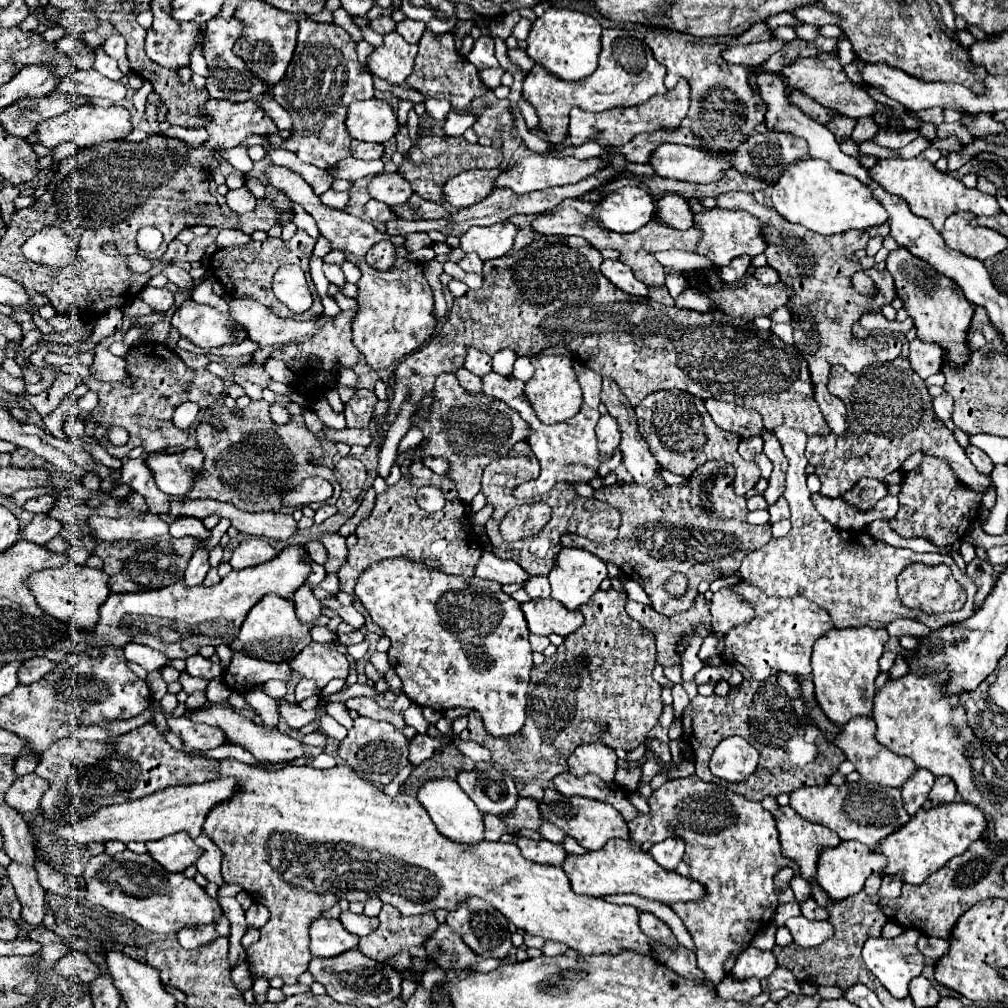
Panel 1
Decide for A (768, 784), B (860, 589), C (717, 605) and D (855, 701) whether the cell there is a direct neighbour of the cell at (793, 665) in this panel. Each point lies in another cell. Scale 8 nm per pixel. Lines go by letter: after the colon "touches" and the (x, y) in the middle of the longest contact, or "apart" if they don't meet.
A: touches (773, 675)
B: touches (791, 596)
C: touches (746, 603)
D: touches (812, 648)

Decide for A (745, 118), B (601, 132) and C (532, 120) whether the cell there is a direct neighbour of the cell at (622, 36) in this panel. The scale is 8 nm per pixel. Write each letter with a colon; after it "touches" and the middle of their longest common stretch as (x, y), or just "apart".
A: touches (656, 61)
B: touches (609, 109)
C: touches (532, 107)

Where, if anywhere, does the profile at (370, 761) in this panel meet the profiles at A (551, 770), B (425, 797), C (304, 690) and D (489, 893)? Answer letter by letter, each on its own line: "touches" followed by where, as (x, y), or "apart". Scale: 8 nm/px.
A: apart
B: apart
C: apart
D: touches (359, 775)

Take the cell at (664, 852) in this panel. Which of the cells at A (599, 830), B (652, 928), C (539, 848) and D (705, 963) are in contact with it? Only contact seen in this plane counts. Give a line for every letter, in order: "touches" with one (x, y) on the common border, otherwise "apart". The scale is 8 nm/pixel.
A: apart
B: apart
C: apart
D: touches (674, 837)

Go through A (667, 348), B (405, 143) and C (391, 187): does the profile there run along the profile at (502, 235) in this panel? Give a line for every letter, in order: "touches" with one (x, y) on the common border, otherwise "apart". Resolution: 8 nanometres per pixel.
A: touches (495, 257)
B: apart
C: apart

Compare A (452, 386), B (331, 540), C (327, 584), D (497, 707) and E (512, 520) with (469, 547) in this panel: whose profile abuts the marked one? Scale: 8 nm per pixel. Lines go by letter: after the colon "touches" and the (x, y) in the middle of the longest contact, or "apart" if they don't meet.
A: touches (456, 489)
B: touches (344, 561)
C: touches (338, 581)
D: touches (413, 560)
E: apart

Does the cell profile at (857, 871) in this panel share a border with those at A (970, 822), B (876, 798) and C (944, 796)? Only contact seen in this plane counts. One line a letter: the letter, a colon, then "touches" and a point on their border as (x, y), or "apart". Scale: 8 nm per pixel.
A: touches (884, 857)
B: touches (860, 843)
C: apart

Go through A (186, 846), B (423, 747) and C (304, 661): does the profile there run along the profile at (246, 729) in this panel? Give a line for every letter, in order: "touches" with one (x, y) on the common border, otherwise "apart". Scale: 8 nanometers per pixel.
A: apart
B: apart
C: apart

